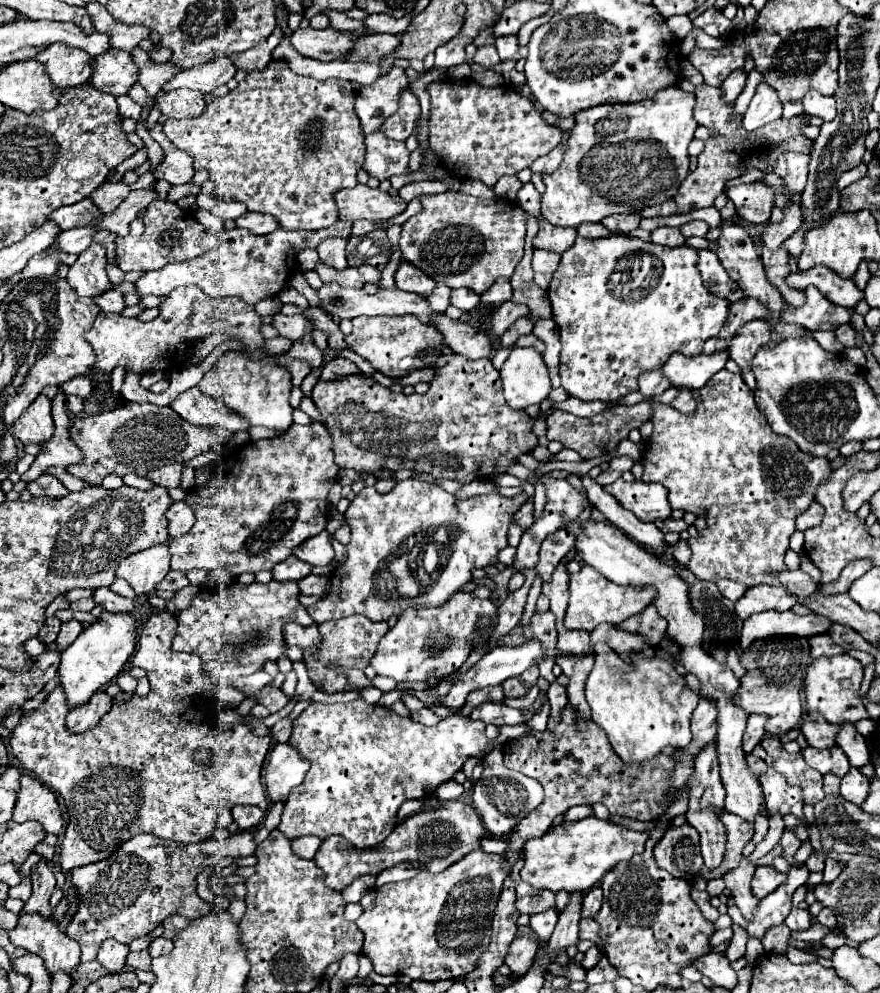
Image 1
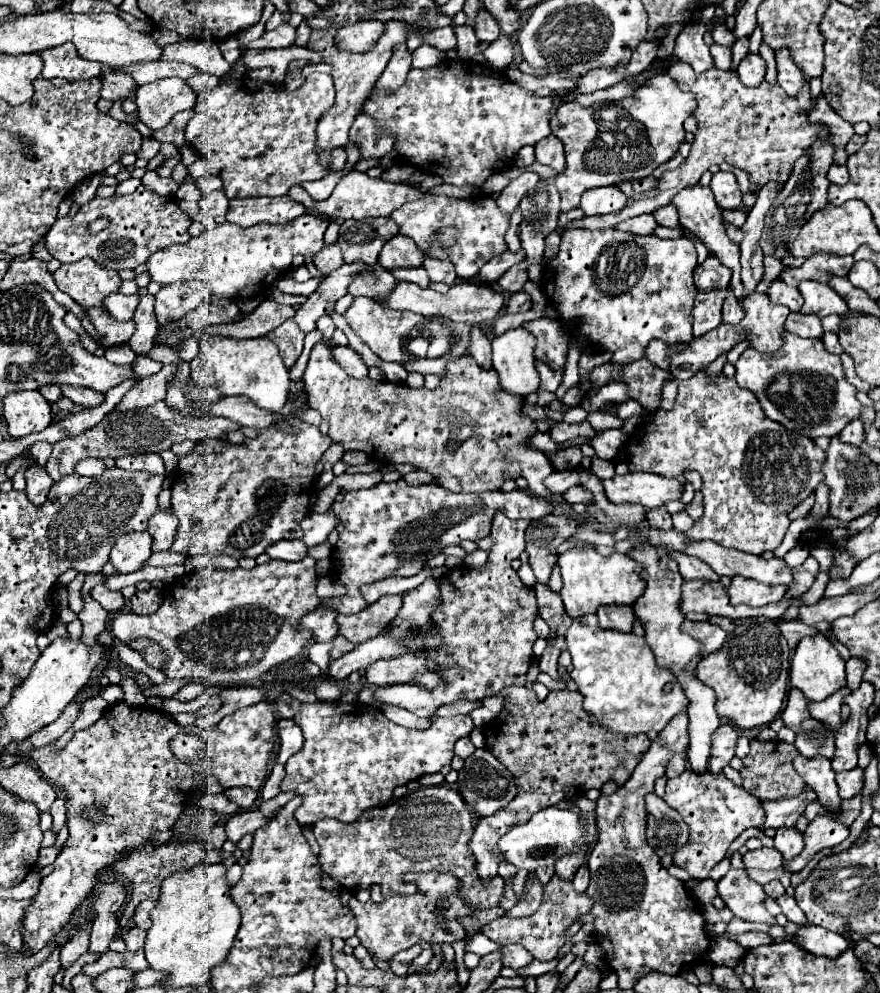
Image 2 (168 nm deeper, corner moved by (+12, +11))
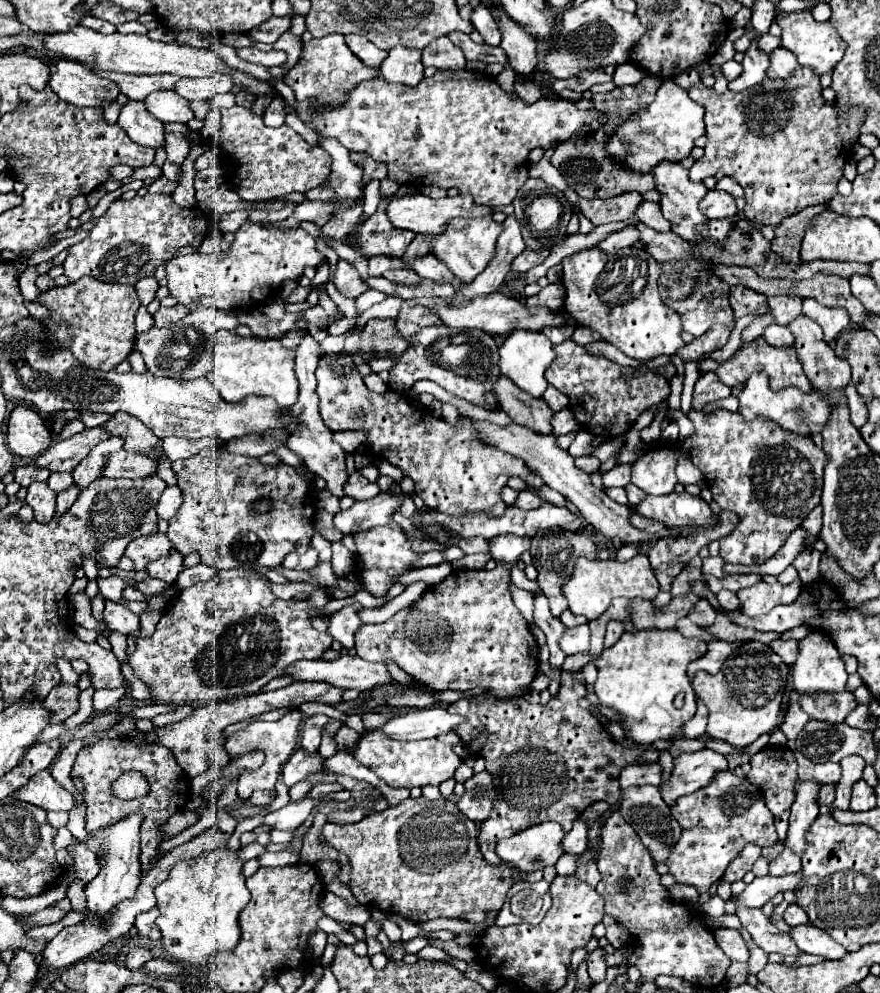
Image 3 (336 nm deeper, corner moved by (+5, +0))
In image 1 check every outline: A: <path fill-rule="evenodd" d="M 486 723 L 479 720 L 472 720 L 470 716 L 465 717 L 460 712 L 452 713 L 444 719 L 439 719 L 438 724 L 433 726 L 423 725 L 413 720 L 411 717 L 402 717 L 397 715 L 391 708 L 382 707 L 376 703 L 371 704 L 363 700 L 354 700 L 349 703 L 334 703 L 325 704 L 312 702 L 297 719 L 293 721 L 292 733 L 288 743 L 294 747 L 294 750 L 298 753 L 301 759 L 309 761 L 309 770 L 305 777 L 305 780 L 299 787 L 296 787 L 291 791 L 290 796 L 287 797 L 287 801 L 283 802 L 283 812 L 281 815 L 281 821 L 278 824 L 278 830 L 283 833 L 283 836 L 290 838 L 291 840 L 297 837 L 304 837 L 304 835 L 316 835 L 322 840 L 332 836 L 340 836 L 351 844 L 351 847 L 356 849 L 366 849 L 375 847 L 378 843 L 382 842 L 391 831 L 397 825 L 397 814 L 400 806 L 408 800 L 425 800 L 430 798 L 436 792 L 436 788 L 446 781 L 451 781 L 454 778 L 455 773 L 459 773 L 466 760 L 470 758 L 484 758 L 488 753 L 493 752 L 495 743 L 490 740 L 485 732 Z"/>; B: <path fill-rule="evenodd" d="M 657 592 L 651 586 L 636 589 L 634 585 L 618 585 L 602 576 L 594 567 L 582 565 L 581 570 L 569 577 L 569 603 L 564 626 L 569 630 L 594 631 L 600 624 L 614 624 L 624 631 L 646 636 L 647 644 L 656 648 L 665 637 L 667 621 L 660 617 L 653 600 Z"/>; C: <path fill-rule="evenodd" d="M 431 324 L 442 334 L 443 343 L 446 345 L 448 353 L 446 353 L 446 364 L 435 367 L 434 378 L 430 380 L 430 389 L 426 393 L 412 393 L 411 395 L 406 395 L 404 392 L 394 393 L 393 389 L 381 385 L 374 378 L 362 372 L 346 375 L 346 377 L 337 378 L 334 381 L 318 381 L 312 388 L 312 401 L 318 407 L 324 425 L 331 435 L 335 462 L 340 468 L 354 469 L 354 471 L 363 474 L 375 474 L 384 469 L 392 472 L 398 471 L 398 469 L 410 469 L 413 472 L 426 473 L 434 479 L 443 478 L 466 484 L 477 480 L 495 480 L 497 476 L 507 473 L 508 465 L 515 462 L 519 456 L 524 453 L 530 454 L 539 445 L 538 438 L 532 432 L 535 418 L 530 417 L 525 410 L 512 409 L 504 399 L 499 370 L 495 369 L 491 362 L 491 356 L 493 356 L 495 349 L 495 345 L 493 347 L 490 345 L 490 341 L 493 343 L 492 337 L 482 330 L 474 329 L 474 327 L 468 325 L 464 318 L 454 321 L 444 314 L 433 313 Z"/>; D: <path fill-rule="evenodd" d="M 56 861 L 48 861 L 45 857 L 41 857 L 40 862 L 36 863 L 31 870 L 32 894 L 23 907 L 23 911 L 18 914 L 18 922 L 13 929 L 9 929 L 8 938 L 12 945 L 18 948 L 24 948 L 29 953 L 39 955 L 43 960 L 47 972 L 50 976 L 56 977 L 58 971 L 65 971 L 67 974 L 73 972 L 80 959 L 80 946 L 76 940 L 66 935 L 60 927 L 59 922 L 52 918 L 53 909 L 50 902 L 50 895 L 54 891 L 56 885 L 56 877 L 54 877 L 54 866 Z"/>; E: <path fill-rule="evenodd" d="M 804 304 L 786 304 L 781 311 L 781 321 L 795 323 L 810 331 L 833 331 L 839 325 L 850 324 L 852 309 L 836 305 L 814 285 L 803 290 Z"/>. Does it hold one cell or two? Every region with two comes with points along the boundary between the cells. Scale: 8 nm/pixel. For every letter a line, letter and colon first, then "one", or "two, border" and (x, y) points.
A: one
B: two, border (652, 604), (650, 603), (640, 612), (622, 620), (616, 625)
C: two, border (448, 352), (459, 353), (472, 359), (490, 358)
D: two, border (23, 911), (37, 911), (44, 916), (51, 916)
E: one

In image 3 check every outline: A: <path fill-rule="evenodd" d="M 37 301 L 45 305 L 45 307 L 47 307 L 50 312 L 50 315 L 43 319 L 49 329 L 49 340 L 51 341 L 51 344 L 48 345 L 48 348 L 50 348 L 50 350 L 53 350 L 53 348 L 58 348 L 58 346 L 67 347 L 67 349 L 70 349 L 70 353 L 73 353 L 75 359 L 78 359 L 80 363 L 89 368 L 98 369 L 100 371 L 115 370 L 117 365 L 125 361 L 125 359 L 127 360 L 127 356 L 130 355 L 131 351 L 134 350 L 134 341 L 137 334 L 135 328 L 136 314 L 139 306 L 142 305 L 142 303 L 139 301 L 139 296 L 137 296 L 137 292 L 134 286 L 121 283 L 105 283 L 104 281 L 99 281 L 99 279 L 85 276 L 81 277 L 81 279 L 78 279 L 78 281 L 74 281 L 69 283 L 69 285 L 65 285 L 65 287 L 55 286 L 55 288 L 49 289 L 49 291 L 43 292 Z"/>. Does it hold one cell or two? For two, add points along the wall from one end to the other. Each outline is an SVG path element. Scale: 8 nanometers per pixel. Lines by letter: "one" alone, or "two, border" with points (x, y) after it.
A: one

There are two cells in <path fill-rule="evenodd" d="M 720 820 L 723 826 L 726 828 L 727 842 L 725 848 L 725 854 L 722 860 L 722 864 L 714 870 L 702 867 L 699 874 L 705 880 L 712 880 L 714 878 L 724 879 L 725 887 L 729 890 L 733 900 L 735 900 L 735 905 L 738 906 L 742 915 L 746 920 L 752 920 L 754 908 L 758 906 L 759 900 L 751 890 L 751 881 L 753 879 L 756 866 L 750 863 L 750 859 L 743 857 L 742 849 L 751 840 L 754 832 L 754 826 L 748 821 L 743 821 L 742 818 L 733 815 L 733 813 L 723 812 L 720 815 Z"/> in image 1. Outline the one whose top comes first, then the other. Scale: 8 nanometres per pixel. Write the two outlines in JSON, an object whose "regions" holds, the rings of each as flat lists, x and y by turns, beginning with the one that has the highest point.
{"regions":[[[723,812,720,820,726,828,727,842,722,864,714,870,702,867,699,874,705,880,723,877,724,873,735,869,741,860,742,849,751,840,754,832,754,826,748,821,733,815,733,813]],[[741,856,739,865,730,872,724,873,725,887,729,890,735,905,738,906,746,920,752,920,754,908,758,906,759,900,751,890,751,881,753,879,756,866,750,863,750,859]]]}

